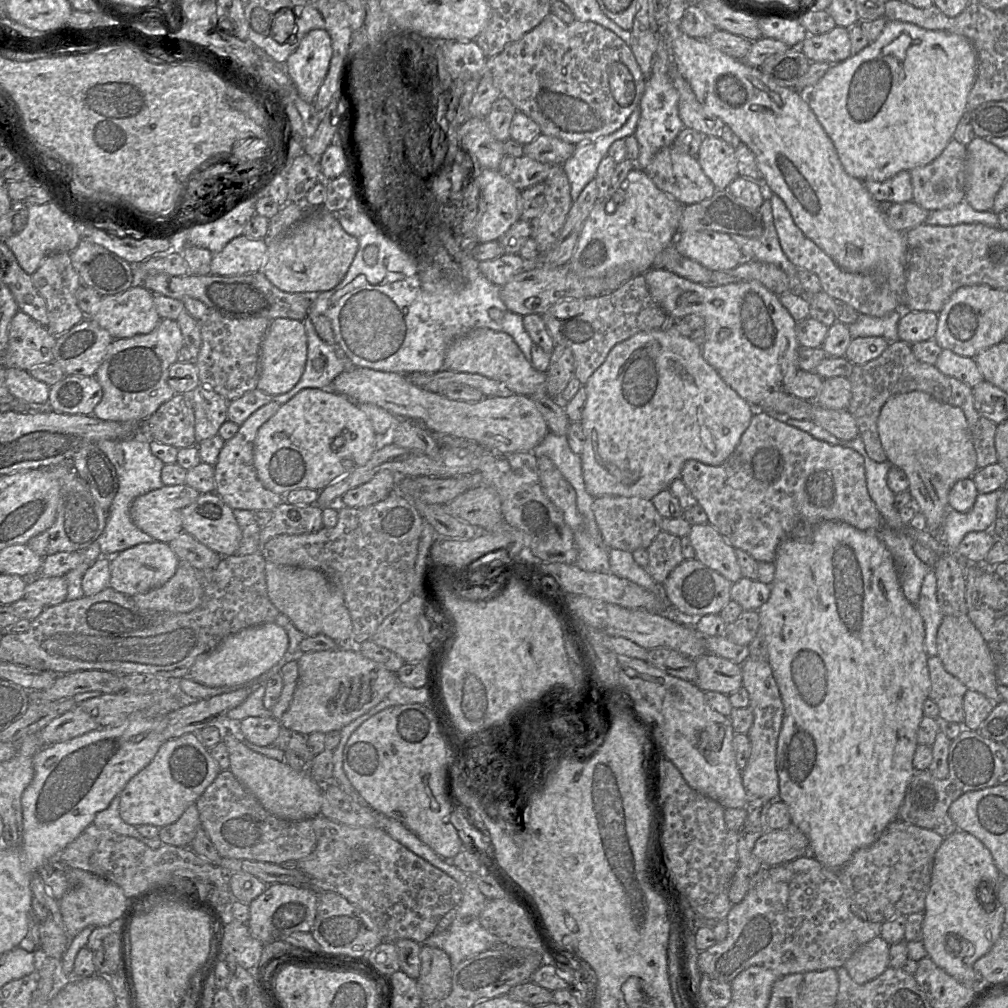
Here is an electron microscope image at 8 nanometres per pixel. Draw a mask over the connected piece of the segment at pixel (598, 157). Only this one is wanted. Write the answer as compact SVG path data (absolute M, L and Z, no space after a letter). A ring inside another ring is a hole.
M637 108L625 125L614 133L575 145L574 154L562 165L571 186L570 194L573 202L577 200L586 185L595 179L598 166L608 155L610 146L617 140L635 134L639 117L640 109Z

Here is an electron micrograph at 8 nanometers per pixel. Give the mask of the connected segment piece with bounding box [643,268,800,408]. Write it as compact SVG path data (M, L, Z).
M651 268L643 275L652 298L667 316L683 318L696 314L704 319L706 339L702 345L702 356L742 399L754 408L762 408L764 400L769 396L786 393L785 386L799 371L800 344L796 337L797 323L779 301L779 296L757 281L720 286L703 285L658 268Z

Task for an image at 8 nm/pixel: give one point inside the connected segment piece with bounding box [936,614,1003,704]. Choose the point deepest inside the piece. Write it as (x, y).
(964, 653)

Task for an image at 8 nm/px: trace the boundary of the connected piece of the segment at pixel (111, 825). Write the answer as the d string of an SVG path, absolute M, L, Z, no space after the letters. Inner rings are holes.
M121 793L114 797L108 808L97 813L92 824L98 828L107 829L119 835L136 838L152 849L158 849L164 845L159 839L159 836L156 838L146 838L138 832L137 827L123 821L119 811L120 795Z

